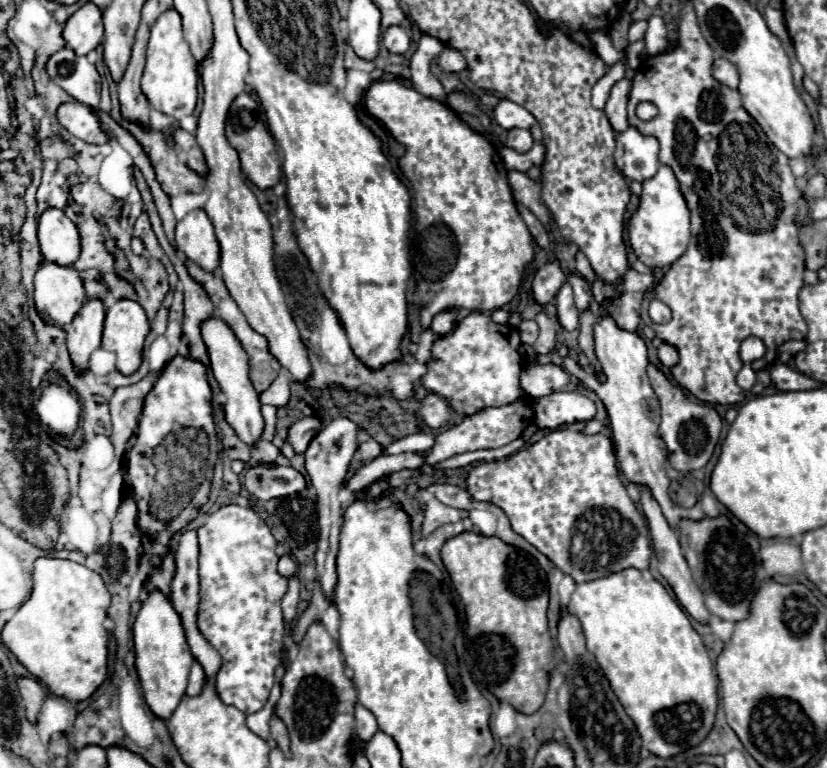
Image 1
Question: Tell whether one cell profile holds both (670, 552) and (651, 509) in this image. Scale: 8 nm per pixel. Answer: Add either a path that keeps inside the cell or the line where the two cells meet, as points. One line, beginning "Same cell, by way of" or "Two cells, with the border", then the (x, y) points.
Same cell, by way of (660, 531)

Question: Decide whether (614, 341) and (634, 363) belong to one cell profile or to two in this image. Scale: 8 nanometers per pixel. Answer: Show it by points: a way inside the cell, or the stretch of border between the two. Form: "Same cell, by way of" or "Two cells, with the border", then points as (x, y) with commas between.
Same cell, by way of (616, 352)

